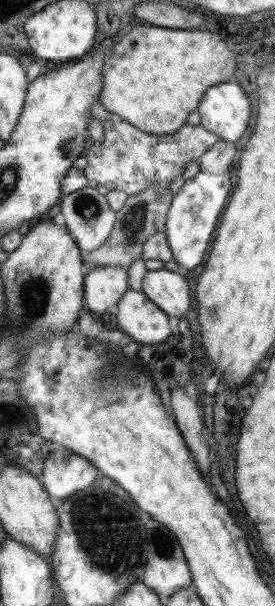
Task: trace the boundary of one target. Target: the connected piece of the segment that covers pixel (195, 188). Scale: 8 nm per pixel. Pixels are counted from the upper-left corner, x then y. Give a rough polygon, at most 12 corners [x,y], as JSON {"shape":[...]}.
{"shape":[[225,173],[185,180],[164,223],[172,260],[203,261],[225,207]]}

